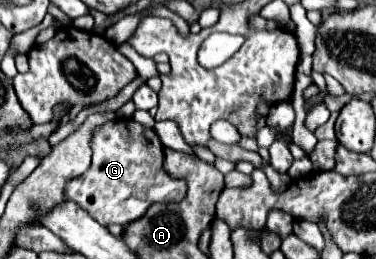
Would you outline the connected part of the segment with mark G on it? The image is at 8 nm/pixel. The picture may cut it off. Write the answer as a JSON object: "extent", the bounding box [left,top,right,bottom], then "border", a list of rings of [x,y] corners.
{"extent":[64,118,188,226],"border":[[[118,118],[114,122],[98,126],[98,130],[94,130],[92,134],[90,144],[92,144],[92,166],[84,174],[70,178],[64,186],[64,192],[68,200],[74,200],[78,206],[82,206],[102,226],[108,224],[126,226],[134,218],[140,218],[152,202],[178,202],[186,196],[188,190],[186,180],[172,178],[164,168],[164,146],[154,128],[146,128],[132,118]]]}

